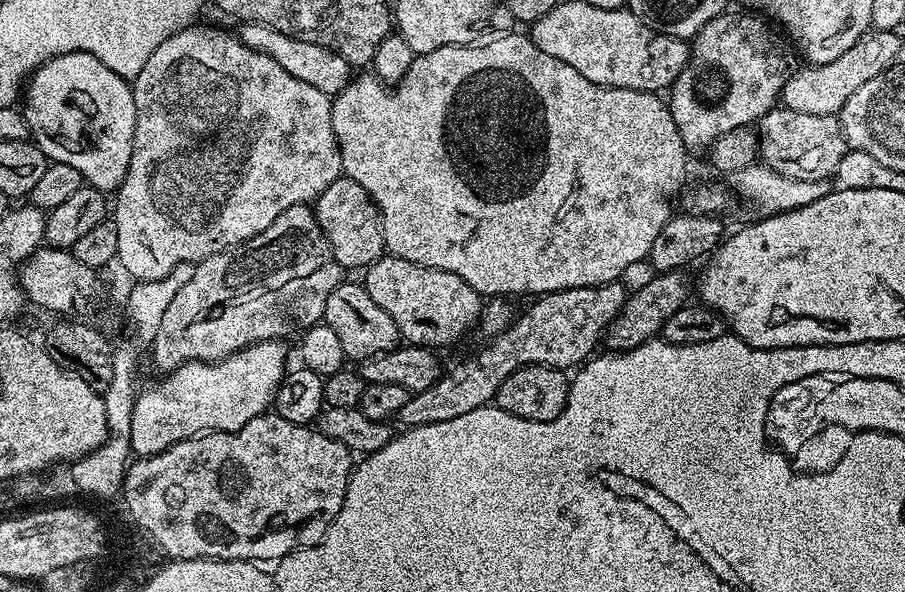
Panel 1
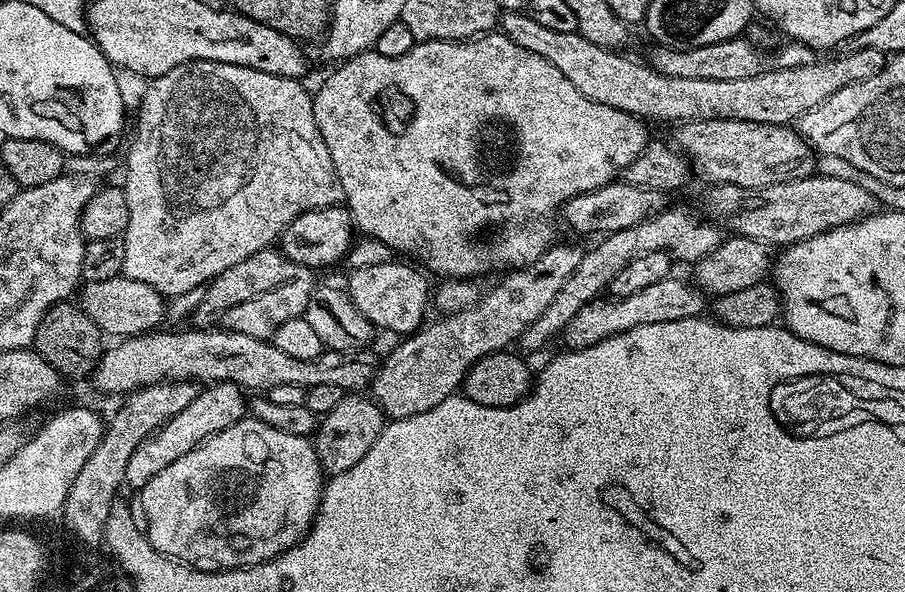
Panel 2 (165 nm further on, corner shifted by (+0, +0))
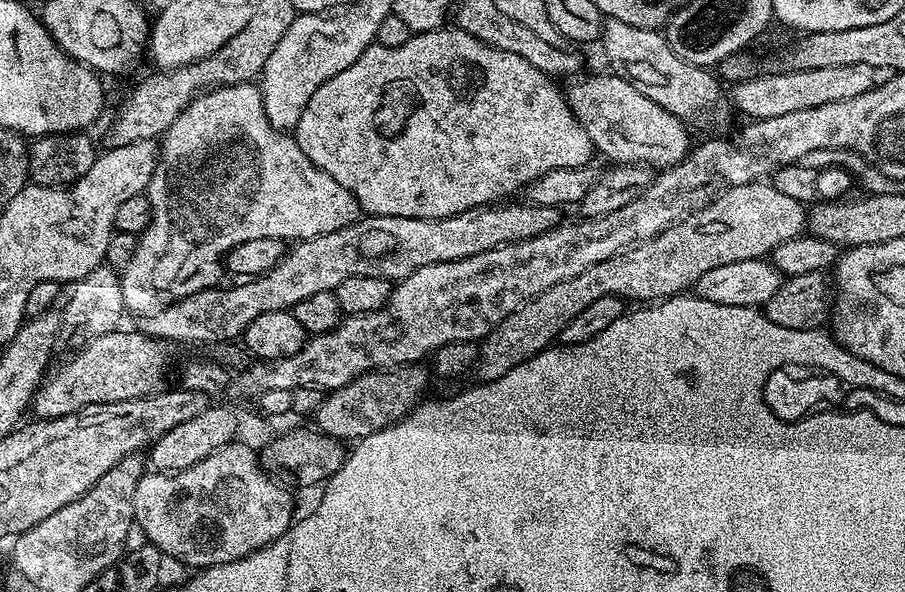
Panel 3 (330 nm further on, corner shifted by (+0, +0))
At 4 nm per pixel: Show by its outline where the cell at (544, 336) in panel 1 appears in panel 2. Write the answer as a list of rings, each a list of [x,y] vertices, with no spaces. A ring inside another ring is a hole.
[[[676,274],[662,278],[662,282],[653,282],[646,290],[638,290],[638,294],[619,298],[597,298],[591,300],[565,326],[562,340],[569,349],[594,346],[614,334],[622,334],[626,330],[634,330],[634,326],[646,326],[650,322],[682,322],[686,318],[703,317],[706,312],[706,296],[695,283],[679,280]]]

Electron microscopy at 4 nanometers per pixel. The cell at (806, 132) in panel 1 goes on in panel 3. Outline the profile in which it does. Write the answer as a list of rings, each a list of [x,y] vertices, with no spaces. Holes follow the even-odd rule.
[[[619,74],[611,75],[581,75],[566,88],[568,104],[590,134],[593,149],[612,160],[610,162],[613,165],[642,164],[653,170],[670,168],[688,157],[689,125],[674,114],[662,110],[658,102],[650,102],[650,98],[646,98],[640,87],[631,80]]]

